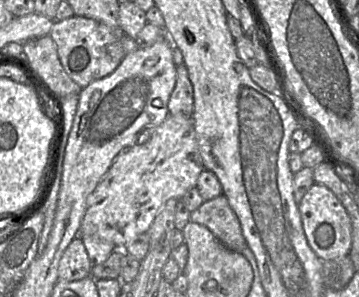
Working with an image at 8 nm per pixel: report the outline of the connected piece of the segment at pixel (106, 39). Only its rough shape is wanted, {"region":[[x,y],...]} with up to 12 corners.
{"region":[[72,16],[49,34],[82,88],[126,56],[122,29]]}

